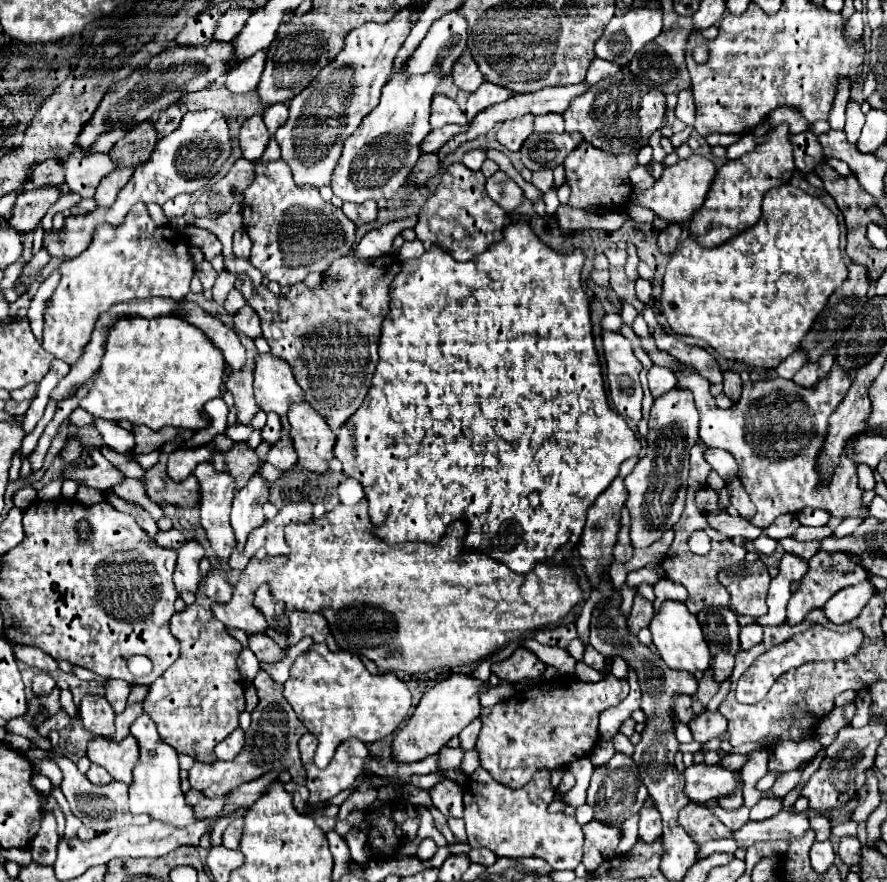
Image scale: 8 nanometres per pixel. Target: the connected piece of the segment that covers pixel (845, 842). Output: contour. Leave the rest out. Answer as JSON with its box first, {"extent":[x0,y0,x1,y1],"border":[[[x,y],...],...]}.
{"extent":[837,835,861,865],"border":[[[845,835],[845,837],[841,837],[837,853],[839,853],[839,857],[841,857],[843,863],[855,865],[855,863],[861,859],[861,857],[859,857],[859,853],[861,853],[861,843],[859,843],[857,835]]]}

